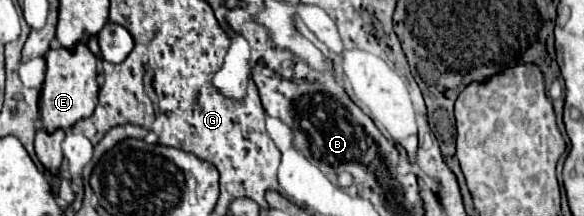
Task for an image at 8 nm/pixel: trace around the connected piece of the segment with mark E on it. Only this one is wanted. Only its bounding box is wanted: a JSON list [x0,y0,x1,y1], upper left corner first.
[42,44,98,134]

